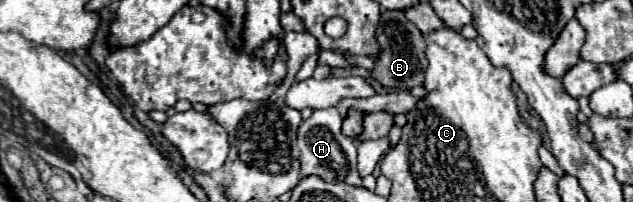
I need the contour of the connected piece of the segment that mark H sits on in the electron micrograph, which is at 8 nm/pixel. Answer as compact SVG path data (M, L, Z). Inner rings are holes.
M335 107L313 111L309 119L299 125L299 161L303 175L319 175L323 179L343 179L351 185L361 185L361 177L357 173L357 143L341 133L341 115Z

